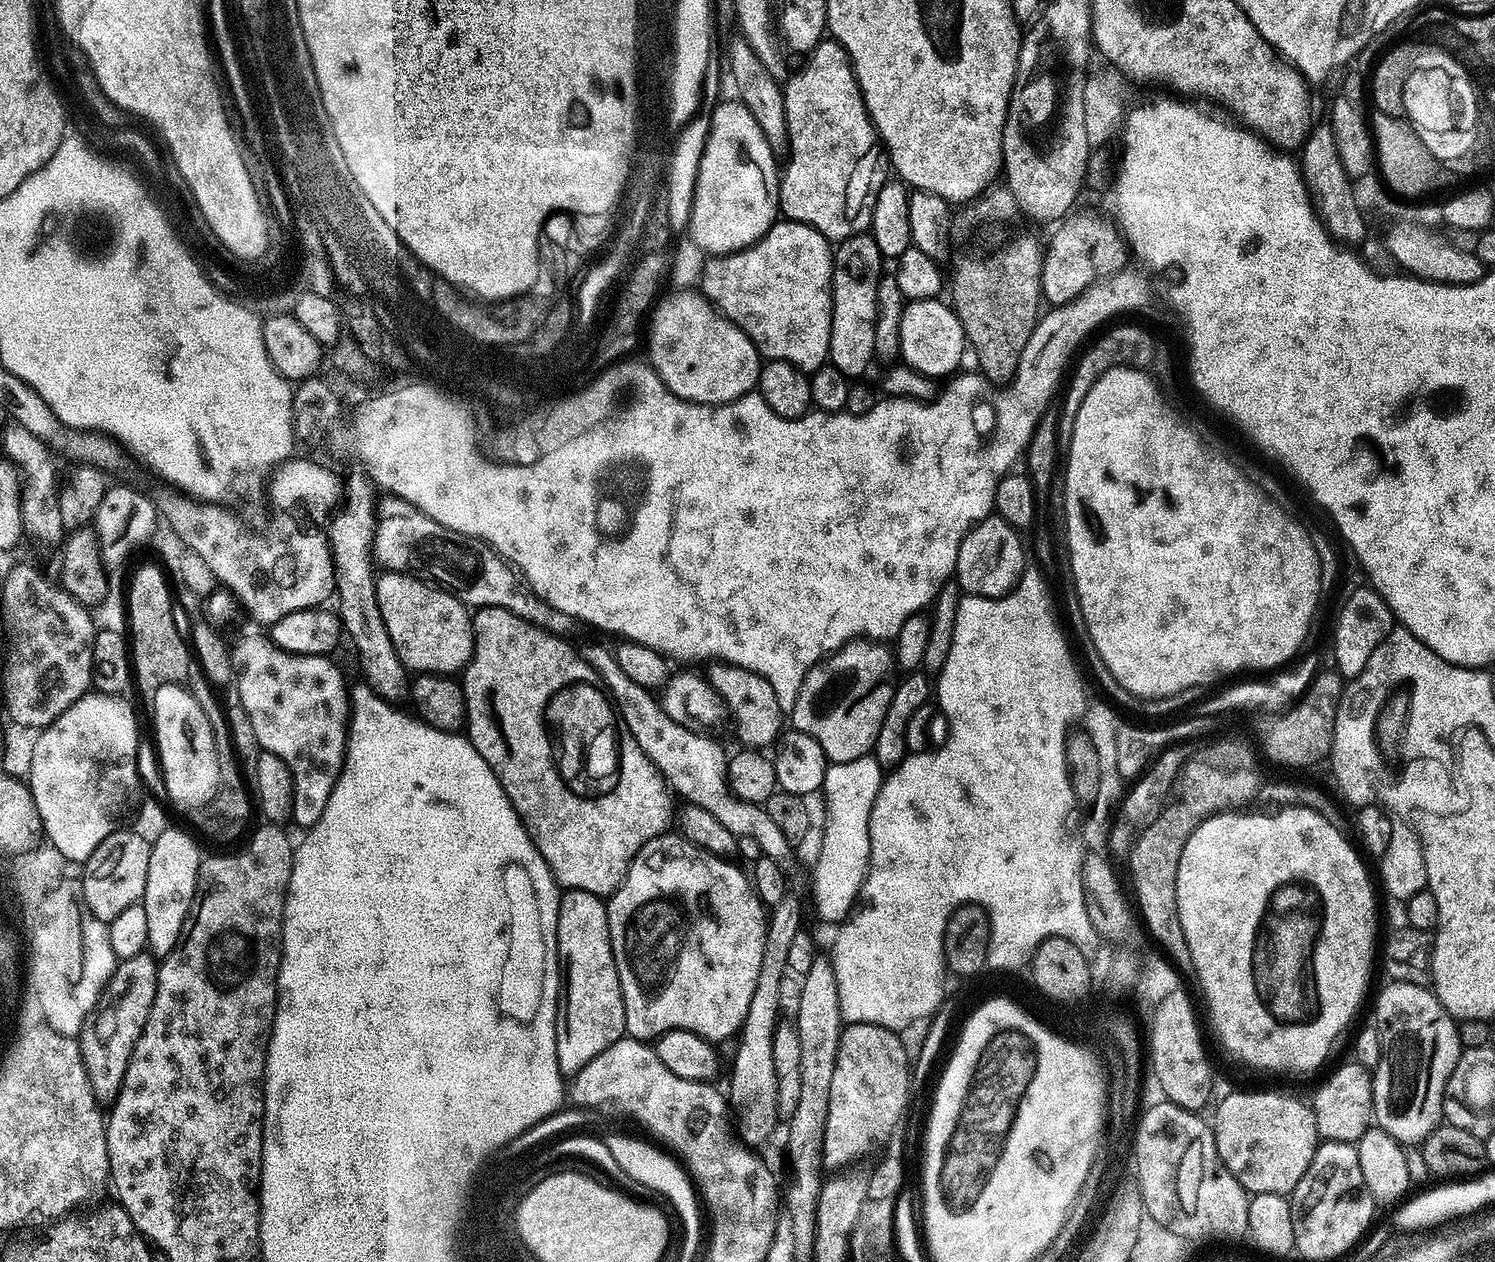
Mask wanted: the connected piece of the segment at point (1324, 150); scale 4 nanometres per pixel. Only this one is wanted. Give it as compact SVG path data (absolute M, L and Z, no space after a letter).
M1318 126L1312 130L1305 146L1299 151L1298 167L1304 178L1304 187L1308 190L1308 199L1329 237L1344 246L1362 243L1369 225L1354 202L1353 181L1342 166L1342 158L1338 158L1338 148L1331 127Z

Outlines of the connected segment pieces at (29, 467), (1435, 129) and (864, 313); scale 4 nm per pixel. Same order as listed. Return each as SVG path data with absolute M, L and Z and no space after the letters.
M17 423L6 428L2 436L5 452L3 455L26 473L26 491L20 501L24 536L27 539L37 540L44 548L52 548L56 543L59 545L65 539L66 529L62 522L58 479L56 480L57 461L54 459L52 449L47 448L41 440L34 438L34 434L30 434L30 430Z
M1450 55L1424 56L1410 78L1406 78L1404 116L1427 150L1443 162L1458 159L1459 153L1473 145L1472 136L1478 121L1474 98L1478 92L1472 89L1471 78L1469 69Z
M861 234L859 236L851 236L845 240L839 241L834 248L834 267L832 269L832 325L830 326L830 346L828 347L828 359L838 370L842 370L842 374L849 378L860 378L864 371L868 368L868 363L873 363L876 351L874 350L874 326L876 325L876 303L880 295L878 288L880 286L880 278L882 269L880 267L886 264L885 257L880 255L878 242L874 242L871 234Z

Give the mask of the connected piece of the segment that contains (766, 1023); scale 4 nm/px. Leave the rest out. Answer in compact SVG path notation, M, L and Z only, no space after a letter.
M786 894L782 902L771 905L770 919L768 920L768 938L764 941L764 953L762 954L762 970L758 970L758 986L754 986L754 998L750 998L750 1010L746 1010L744 1025L740 1028L736 1044L736 1057L732 1060L732 1077L728 1080L726 1087L726 1100L736 1111L734 1116L734 1128L739 1139L745 1145L756 1150L759 1144L772 1132L772 1127L778 1124L774 1115L774 1077L772 1074L772 1059L774 1058L774 1046L772 1045L772 1035L776 1029L780 1016L780 983L788 972L786 953L790 950L790 941L794 939L794 934L802 931L800 924L800 900L793 894Z

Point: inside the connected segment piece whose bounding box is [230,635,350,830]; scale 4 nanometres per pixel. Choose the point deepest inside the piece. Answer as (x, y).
(299, 706)

